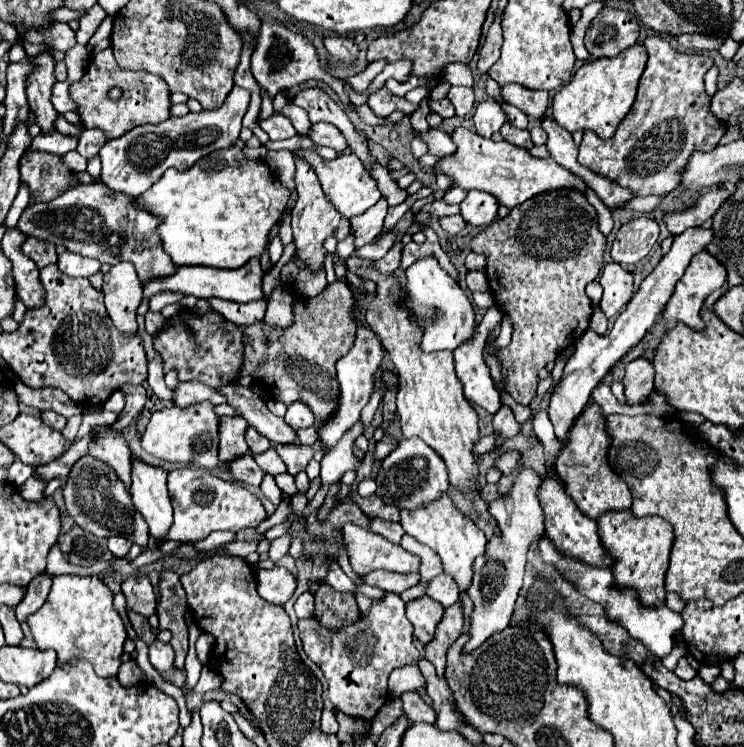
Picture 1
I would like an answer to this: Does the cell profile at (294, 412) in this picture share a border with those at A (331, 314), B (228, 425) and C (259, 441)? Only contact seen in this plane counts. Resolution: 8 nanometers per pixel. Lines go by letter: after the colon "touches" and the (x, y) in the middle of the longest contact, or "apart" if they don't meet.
A: touches (307, 405)
B: apart
C: apart

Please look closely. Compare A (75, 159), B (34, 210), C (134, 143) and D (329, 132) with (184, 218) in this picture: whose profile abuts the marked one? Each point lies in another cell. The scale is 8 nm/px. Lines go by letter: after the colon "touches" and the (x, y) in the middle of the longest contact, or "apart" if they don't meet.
A: apart
B: touches (156, 229)
C: touches (182, 170)
D: apart

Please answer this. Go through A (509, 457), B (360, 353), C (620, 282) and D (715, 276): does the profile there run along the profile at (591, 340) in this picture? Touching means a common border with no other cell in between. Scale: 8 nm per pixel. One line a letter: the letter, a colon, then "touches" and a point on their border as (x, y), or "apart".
A: apart
B: apart
C: touches (625, 305)
D: touches (674, 287)

